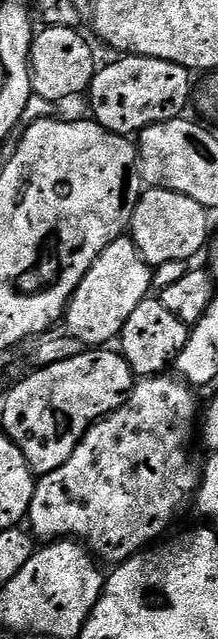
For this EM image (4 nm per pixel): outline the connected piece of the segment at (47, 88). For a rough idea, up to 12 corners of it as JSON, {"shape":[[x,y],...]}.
{"shape":[[53,25],[32,39],[32,92],[59,102],[87,94],[89,38]]}

